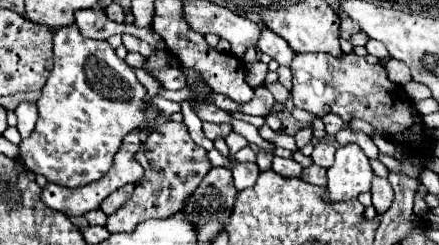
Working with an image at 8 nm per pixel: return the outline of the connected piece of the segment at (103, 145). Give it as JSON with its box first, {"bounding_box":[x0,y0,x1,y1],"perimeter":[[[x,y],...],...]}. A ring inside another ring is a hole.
{"bounding_box":[19,25,159,189],"perimeter":[[[75,25],[61,27],[55,31],[53,59],[55,67],[37,101],[39,119],[35,123],[33,133],[19,143],[19,157],[29,171],[43,175],[49,183],[69,189],[85,187],[101,179],[101,175],[109,171],[125,135],[151,127],[159,111],[149,103],[149,95],[145,87],[137,81],[135,71],[123,59],[117,57],[115,49],[107,41],[85,39]]]}

